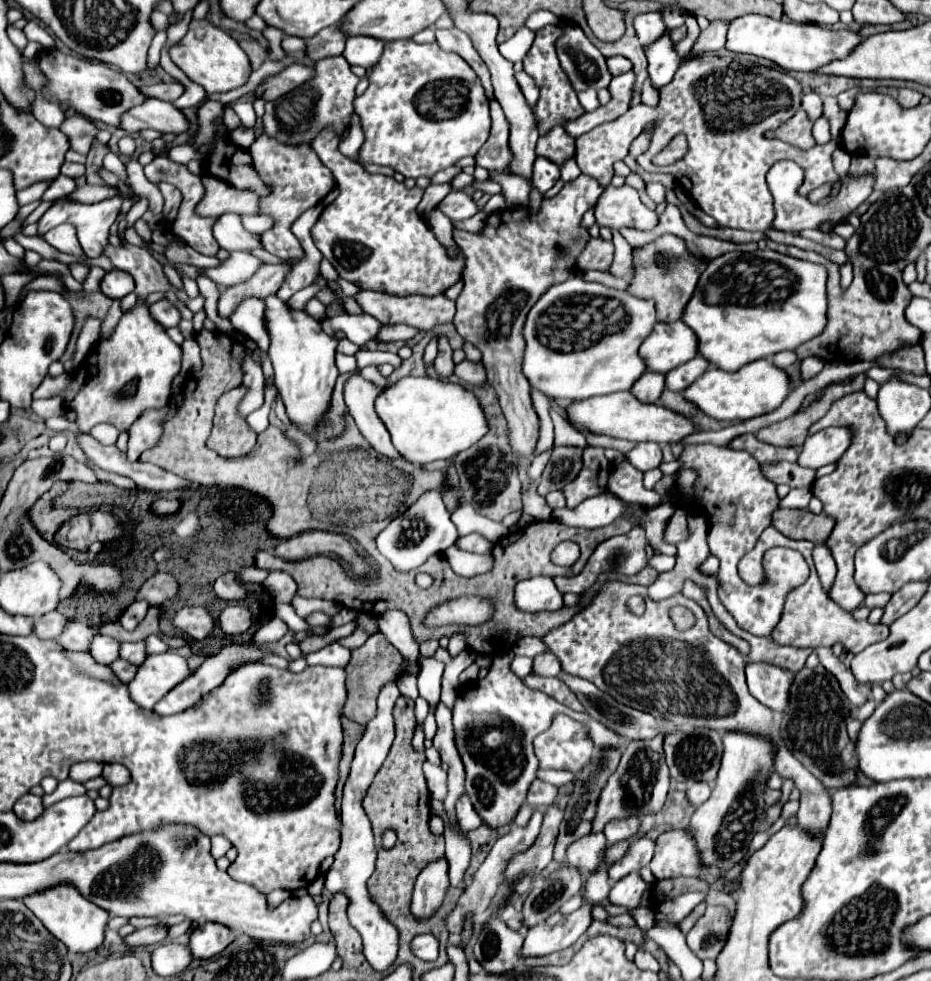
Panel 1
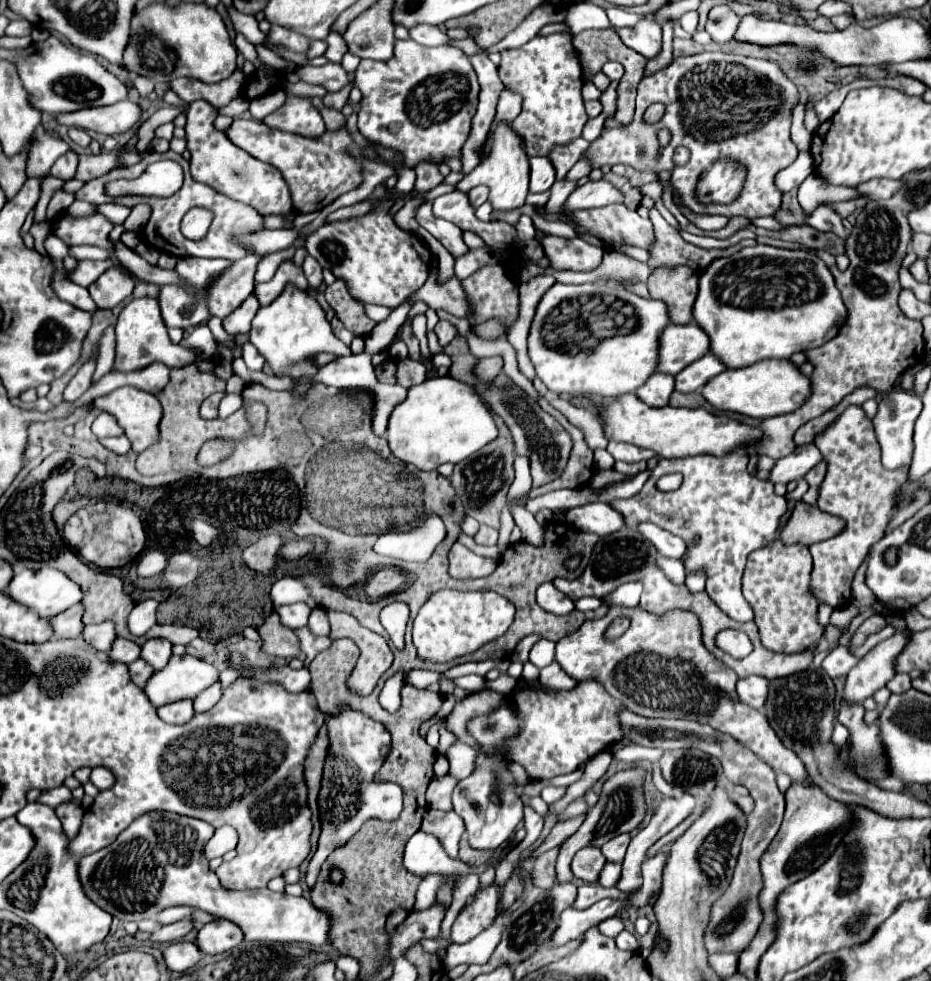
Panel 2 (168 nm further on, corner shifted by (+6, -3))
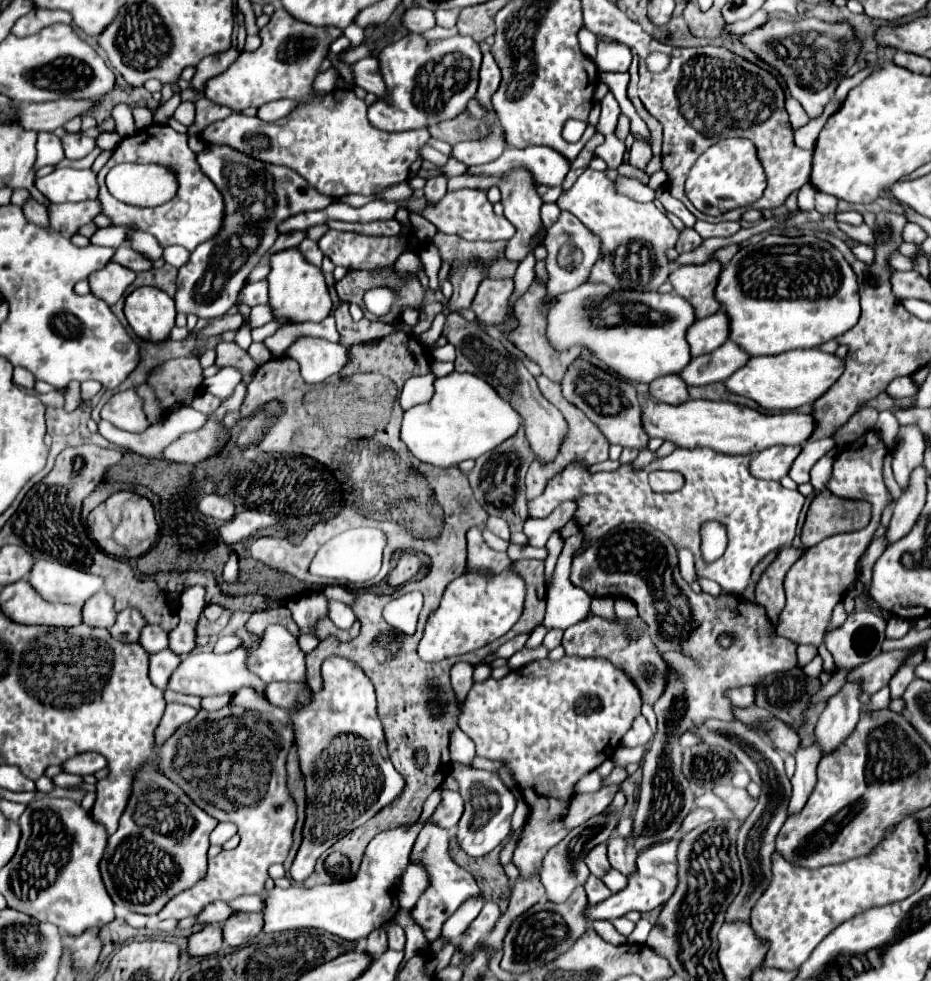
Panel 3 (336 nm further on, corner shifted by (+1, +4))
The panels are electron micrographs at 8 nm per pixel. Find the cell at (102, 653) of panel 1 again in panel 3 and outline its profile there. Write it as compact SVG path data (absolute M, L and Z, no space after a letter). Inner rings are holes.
M146 626L140 634L140 644L144 646L144 650L148 650L150 654L160 652L164 648L168 648L168 632L160 626Z

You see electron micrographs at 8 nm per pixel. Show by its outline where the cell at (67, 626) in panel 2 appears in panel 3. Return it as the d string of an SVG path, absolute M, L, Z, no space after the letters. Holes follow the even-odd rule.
M100 592L84 606L84 622L96 628L110 628L116 622L114 598L108 592Z

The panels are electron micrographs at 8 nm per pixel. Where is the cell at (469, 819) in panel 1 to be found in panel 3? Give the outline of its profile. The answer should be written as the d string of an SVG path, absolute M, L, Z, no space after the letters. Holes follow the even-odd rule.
M428 824L422 828L422 832L418 834L418 840L412 848L410 860L414 864L422 864L428 870L428 890L424 890L424 894L420 896L420 900L416 902L416 906L412 908L410 916L412 920L422 928L424 936L428 942L434 942L440 936L440 928L442 924L468 900L474 896L480 896L480 888L476 884L476 880L472 878L470 872L462 870L448 854L448 842L450 842L450 834L448 830L438 828L436 824Z

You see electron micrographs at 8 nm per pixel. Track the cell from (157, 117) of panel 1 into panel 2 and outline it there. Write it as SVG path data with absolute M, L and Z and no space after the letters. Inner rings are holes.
M119 101L107 107L61 113L57 115L57 121L69 127L81 127L85 131L95 131L103 135L121 135L139 125L141 113L143 113L141 105L133 101Z

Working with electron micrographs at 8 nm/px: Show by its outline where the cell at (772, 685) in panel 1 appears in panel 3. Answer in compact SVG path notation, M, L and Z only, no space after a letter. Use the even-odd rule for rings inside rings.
M740 686L736 690L728 690L728 698L730 698L732 706L748 708L754 704L754 688L752 686Z

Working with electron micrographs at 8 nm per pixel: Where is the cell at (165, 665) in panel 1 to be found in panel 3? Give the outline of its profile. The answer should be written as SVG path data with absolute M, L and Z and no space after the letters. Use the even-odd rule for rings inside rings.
M240 646L240 648L236 648L232 652L226 652L226 654L190 652L180 662L176 672L172 674L172 678L168 682L168 688L176 690L180 694L192 694L192 696L198 696L198 698L216 696L216 694L232 694L234 696L242 686L254 688L256 692L264 694L266 692L266 684L260 678L256 678L256 674L252 674L248 670L248 666L246 666L248 652L250 652L250 648L246 648L246 646Z

